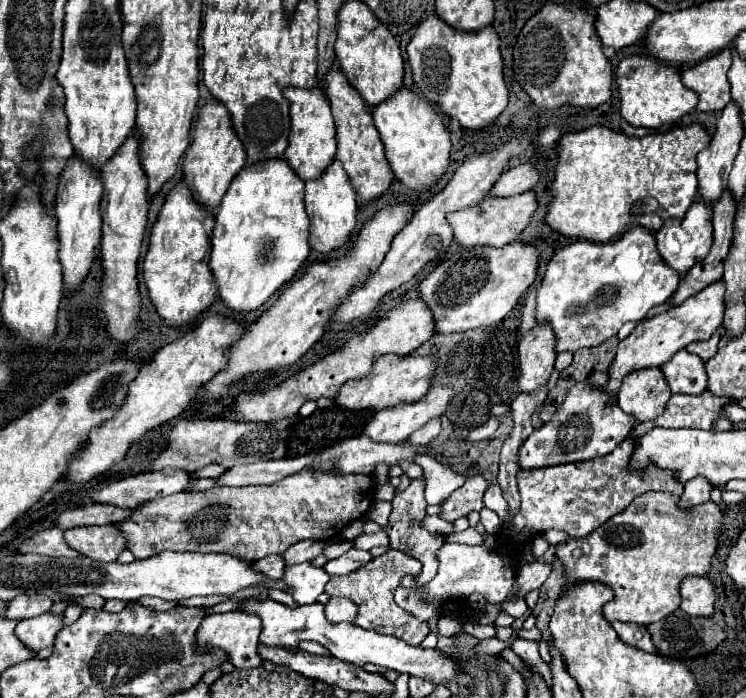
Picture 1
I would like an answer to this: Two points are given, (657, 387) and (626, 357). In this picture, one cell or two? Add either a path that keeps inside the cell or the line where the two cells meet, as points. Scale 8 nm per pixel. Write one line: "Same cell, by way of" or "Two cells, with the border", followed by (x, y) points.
Two cells, with the border (616, 401), (622, 381), (626, 378), (626, 375), (642, 369), (659, 368)

